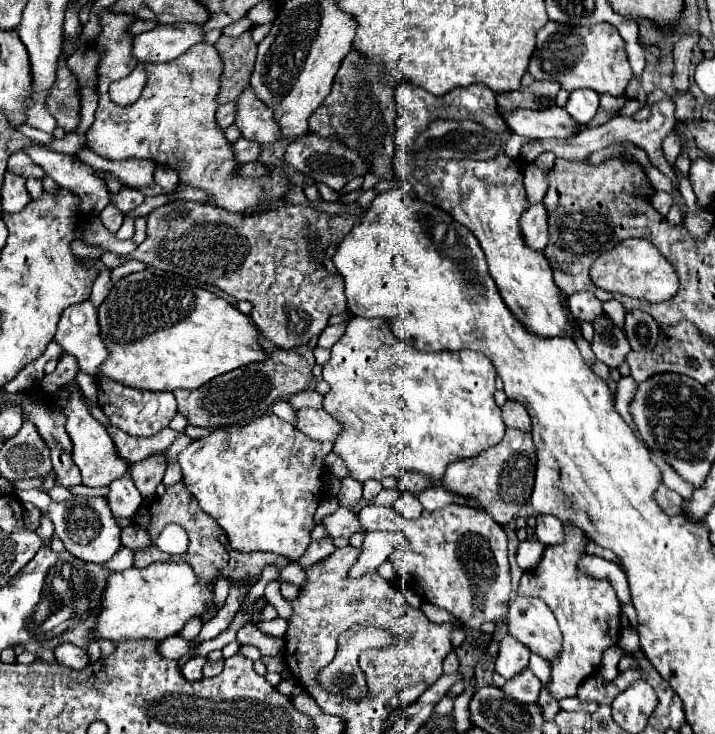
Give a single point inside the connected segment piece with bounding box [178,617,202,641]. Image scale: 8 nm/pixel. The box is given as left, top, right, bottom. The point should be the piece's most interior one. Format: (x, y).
(192, 628)

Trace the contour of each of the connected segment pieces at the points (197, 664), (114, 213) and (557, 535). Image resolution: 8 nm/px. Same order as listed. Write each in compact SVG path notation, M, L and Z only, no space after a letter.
M196 657L190 659L184 667L182 667L182 677L186 677L186 681L200 681L202 679L202 665L206 663L206 657Z
M110 205L100 213L100 221L102 221L104 227L106 227L108 231L112 231L112 233L116 233L116 231L120 229L122 219L124 219L124 215L118 213L118 209L114 209L114 207L110 207Z
M536 517L536 535L538 541L542 541L544 545L556 545L562 541L564 533L562 533L562 523L558 521L558 517Z

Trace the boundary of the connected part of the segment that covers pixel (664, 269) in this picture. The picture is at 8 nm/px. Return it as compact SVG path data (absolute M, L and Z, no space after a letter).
M642 239L622 241L608 255L600 255L590 267L590 281L602 291L622 293L652 303L668 301L678 291L678 275L672 265L654 249L654 245L644 245Z

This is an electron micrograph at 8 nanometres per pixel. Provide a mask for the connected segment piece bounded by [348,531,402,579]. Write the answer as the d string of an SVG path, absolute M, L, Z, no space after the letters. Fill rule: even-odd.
M368 531L364 545L356 563L350 567L348 577L356 579L366 575L368 571L376 571L388 555L402 543L402 533L382 533L382 531Z

